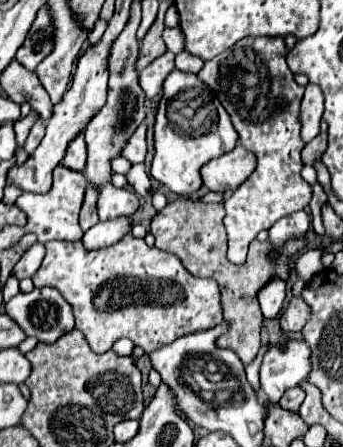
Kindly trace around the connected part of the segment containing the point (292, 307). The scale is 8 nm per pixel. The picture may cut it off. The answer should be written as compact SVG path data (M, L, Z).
M293 297L291 303L283 309L279 321L281 321L281 329L283 333L299 333L307 321L309 309L305 305L305 301L301 297Z

